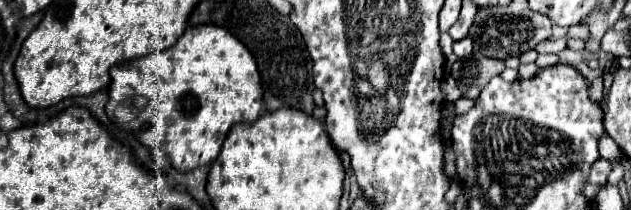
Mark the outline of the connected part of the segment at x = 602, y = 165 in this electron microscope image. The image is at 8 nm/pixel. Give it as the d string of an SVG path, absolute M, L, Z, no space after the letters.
M598 158L592 168L590 168L590 174L588 174L588 182L592 184L606 184L606 176L610 172L610 162L604 160L604 158Z

